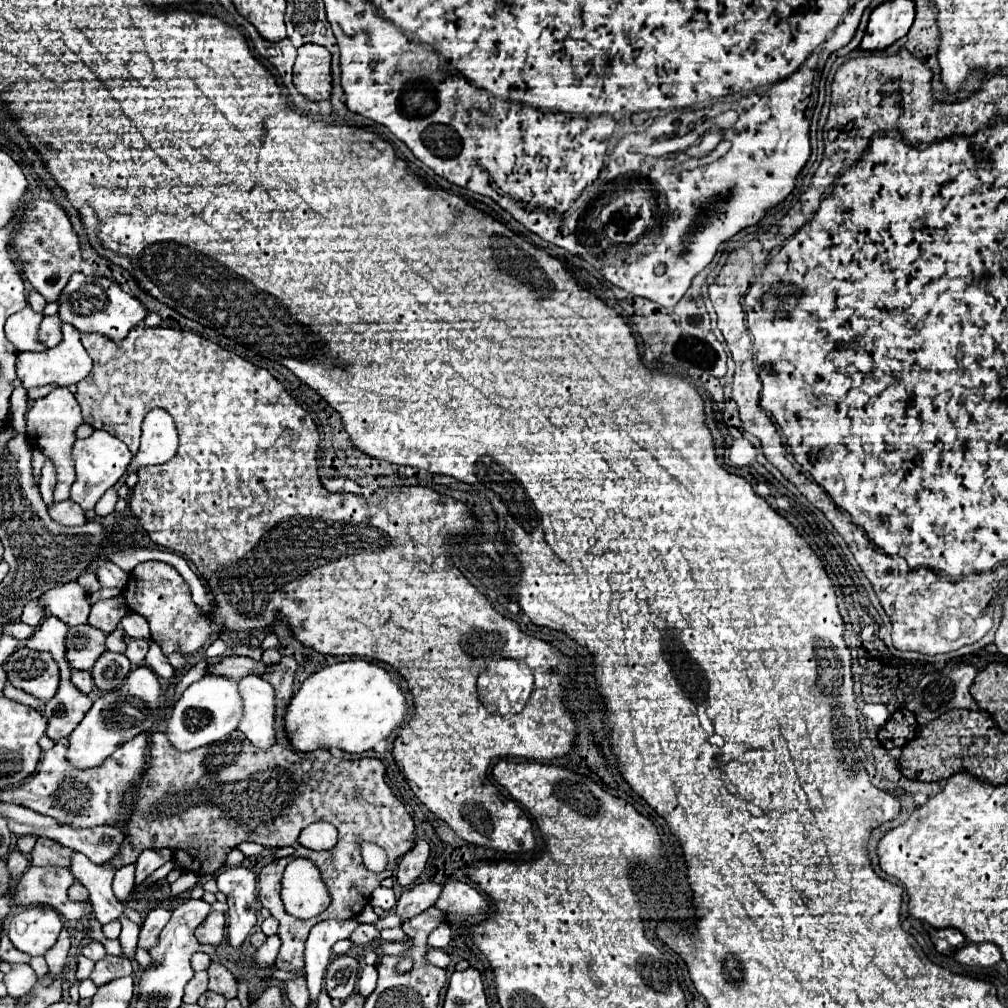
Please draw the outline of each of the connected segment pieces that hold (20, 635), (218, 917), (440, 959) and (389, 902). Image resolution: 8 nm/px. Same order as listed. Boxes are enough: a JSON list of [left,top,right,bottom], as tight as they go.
[[2,622,34,640],[196,912,226,946],[426,950,450,968],[370,886,396,910]]

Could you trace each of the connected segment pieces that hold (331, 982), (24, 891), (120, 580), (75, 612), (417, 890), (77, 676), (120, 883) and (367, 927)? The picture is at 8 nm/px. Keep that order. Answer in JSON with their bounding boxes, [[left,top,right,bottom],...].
[[326,956,360,998],[16,868,92,920],[96,562,128,590],[36,582,90,626],[396,880,442,920],[72,670,94,694],[112,862,136,902],[350,924,378,946]]

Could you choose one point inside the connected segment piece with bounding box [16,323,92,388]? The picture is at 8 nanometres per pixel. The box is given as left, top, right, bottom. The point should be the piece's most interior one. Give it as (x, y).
(65, 364)

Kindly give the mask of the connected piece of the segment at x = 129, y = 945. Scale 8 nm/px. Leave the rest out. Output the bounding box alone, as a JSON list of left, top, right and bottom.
[120,916,140,960]

